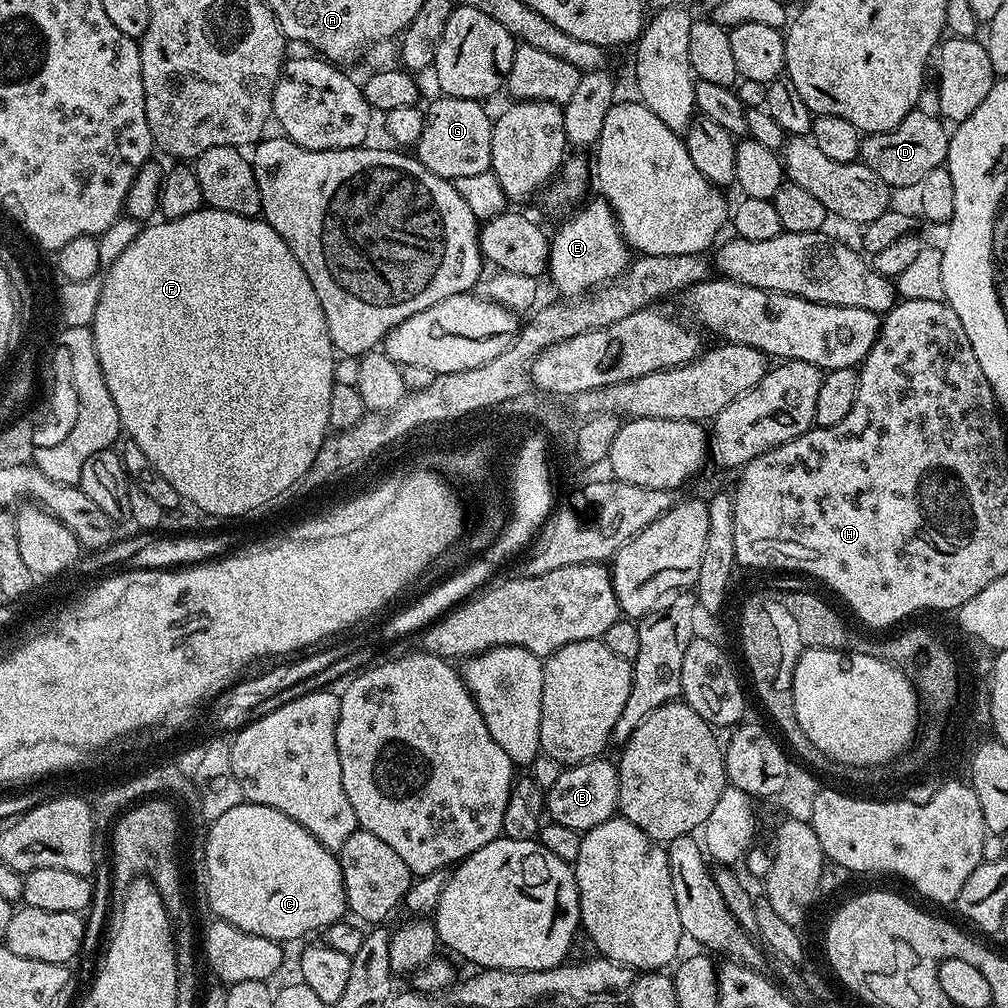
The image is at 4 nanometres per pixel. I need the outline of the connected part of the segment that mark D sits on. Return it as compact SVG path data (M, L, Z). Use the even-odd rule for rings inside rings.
M914 110L885 132L869 132L860 141L859 163L864 164L882 182L886 182L889 189L912 188L915 189L930 174L930 170L941 167L948 159L948 141L950 139L949 129L945 121L939 115L931 116L928 112Z

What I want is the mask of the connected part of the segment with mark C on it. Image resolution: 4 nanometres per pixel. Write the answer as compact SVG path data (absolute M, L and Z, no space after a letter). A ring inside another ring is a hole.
M245 802L226 810L226 814L222 814L217 820L211 821L209 828L212 829L209 830L208 841L204 844L204 868L208 871L208 904L212 907L213 917L216 920L225 920L238 930L262 938L270 938L277 942L296 940L299 936L310 935L311 932L317 931L319 933L342 920L348 907L348 899L344 893L342 870L337 853L333 849L322 846L322 842L318 842L318 838L314 838L314 834L310 834L310 830L298 826L298 822L294 822L294 818L286 818L286 814L282 814L282 810L274 810L270 806Z

